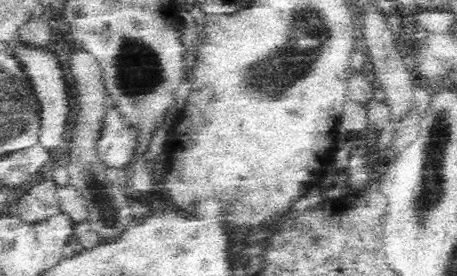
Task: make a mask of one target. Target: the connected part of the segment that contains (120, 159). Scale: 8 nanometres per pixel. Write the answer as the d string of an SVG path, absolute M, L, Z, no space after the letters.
M109 105L96 141L96 156L108 168L127 167L136 153L135 134L119 112Z

